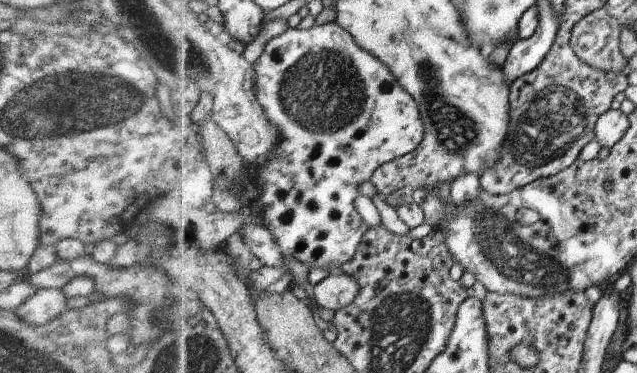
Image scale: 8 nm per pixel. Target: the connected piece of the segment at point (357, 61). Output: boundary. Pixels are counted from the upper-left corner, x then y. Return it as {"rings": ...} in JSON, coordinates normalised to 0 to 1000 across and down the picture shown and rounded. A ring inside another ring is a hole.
{"rings":[[[531,56],[513,62],[510,67],[493,67],[485,78],[454,75],[447,88],[429,102],[418,123],[410,153],[399,169],[403,225],[403,265],[416,287],[419,319],[425,319],[435,340],[441,343],[441,389],[429,405],[429,421],[422,437],[410,442],[402,453],[402,485],[410,491],[413,517],[405,534],[413,550],[413,598],[429,619],[441,673],[446,684],[462,689],[485,718],[504,716],[516,721],[520,732],[537,727],[542,705],[554,700],[565,670],[567,649],[571,646],[576,619],[582,614],[579,598],[570,587],[570,576],[560,560],[560,534],[564,534],[564,496],[576,485],[584,485],[587,469],[606,437],[619,426],[636,421],[636,416],[655,405],[655,397],[667,373],[667,319],[661,303],[659,276],[645,247],[636,239],[628,212],[620,206],[615,182],[581,137],[573,137],[565,115],[560,115],[559,99],[553,86],[535,72]]]}

